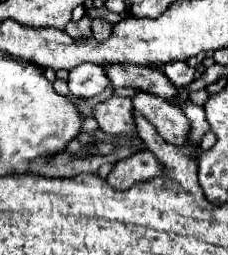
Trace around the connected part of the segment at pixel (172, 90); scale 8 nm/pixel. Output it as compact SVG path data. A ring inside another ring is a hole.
M103 66L105 74L113 88L129 86L137 88L141 92L149 92L155 96L161 96L165 100L171 100L177 96L177 88L167 80L167 76L159 68L151 66Z

